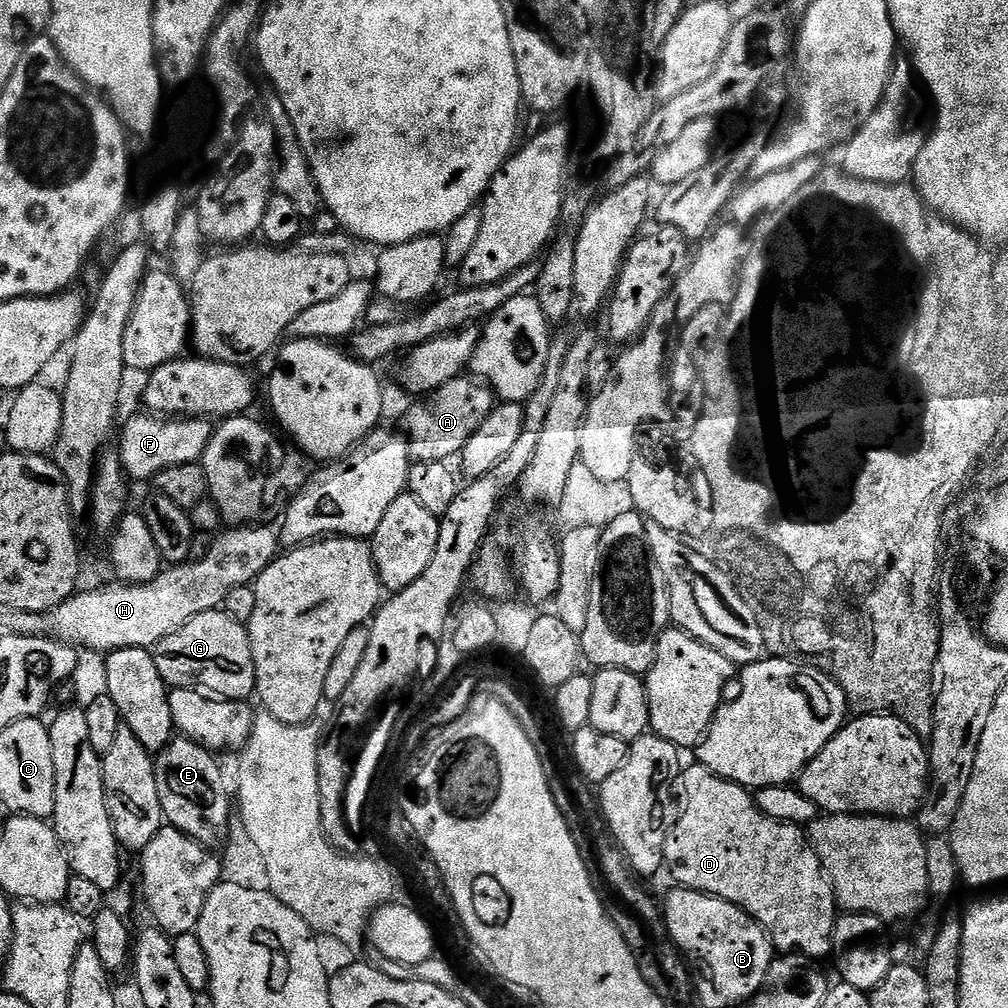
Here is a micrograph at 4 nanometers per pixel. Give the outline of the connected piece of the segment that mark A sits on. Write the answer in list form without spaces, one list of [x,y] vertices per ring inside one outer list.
[[[468,374],[455,376],[453,380],[421,400],[424,400],[421,404],[409,406],[408,413],[404,416],[404,428],[402,427],[413,461],[448,462],[451,461],[451,456],[452,459],[459,457],[466,442],[478,430],[478,426],[482,426],[482,422],[494,407],[492,389]]]

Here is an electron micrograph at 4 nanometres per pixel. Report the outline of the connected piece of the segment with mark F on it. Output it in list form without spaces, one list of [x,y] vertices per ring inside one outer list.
[[[156,414],[132,416],[119,429],[118,451],[125,476],[136,480],[151,481],[162,470],[170,466],[195,464],[203,457],[206,446],[214,431],[214,424],[208,418],[161,418]]]

